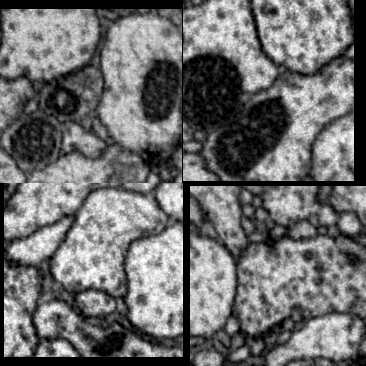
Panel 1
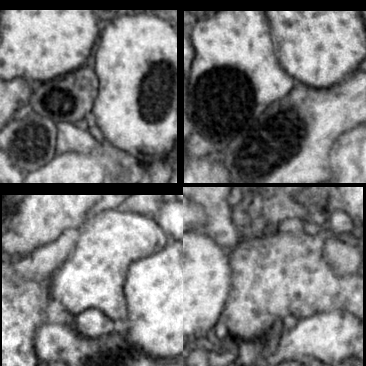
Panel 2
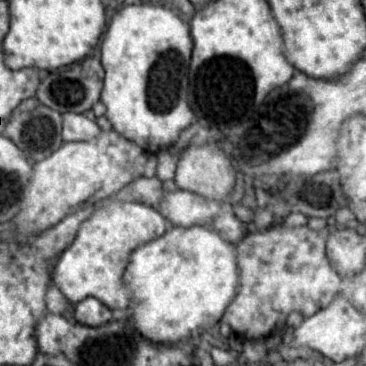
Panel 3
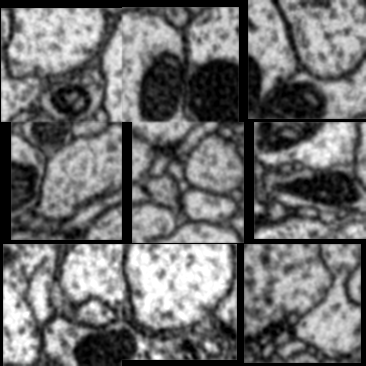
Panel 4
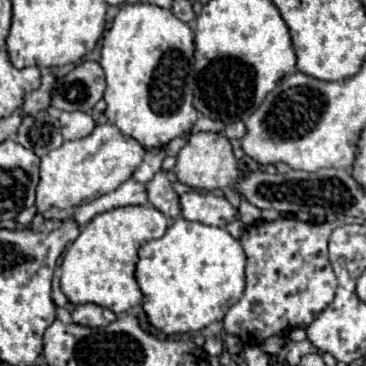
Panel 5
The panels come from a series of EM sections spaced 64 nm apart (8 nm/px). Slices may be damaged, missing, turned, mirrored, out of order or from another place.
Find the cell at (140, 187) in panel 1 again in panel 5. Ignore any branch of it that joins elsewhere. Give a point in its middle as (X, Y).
(159, 191)

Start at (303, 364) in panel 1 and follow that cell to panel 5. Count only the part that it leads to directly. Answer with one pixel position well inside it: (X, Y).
(312, 365)

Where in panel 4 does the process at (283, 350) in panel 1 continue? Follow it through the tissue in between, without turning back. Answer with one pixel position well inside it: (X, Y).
(336, 327)

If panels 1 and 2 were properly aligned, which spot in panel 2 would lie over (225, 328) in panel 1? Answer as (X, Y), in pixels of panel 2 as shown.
(214, 328)

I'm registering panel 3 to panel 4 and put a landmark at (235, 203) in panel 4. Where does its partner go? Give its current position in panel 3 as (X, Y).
(225, 205)

